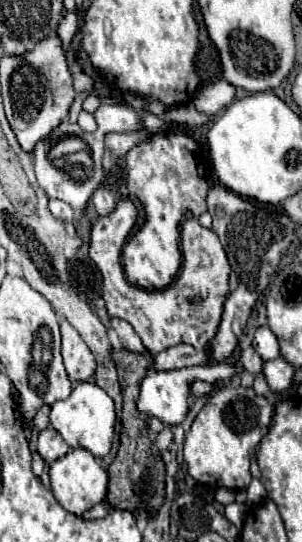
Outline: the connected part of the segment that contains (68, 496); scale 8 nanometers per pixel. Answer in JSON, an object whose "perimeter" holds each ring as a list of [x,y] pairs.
{"perimeter":[[[71,449],[63,459],[57,459],[49,465],[49,479],[51,479],[51,493],[55,495],[57,503],[75,515],[89,511],[97,503],[105,499],[107,493],[107,473],[99,465],[99,461],[85,449]]]}

